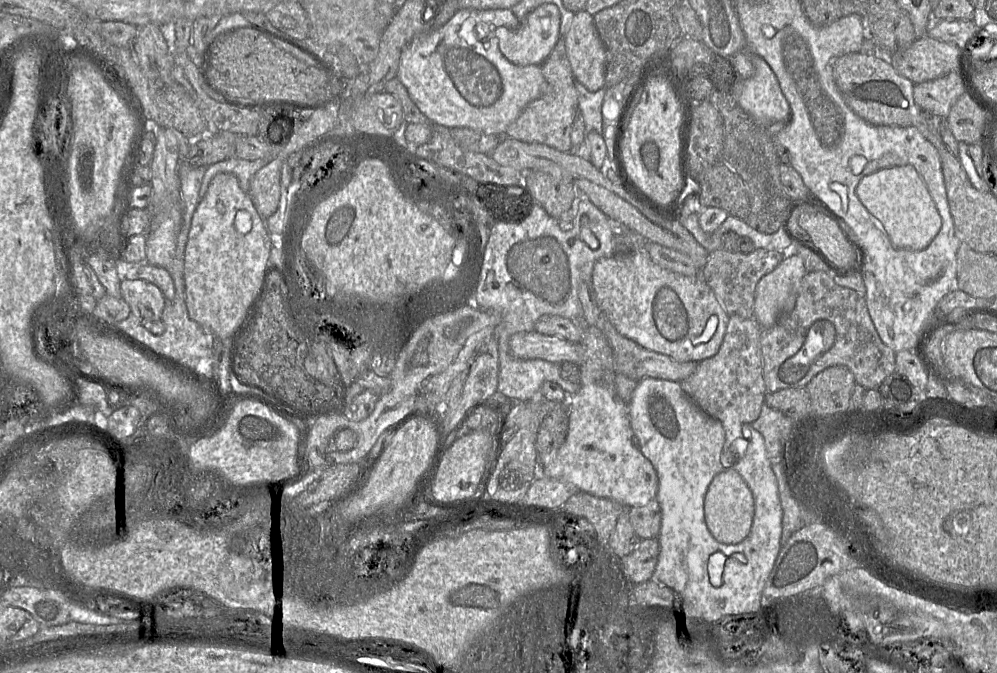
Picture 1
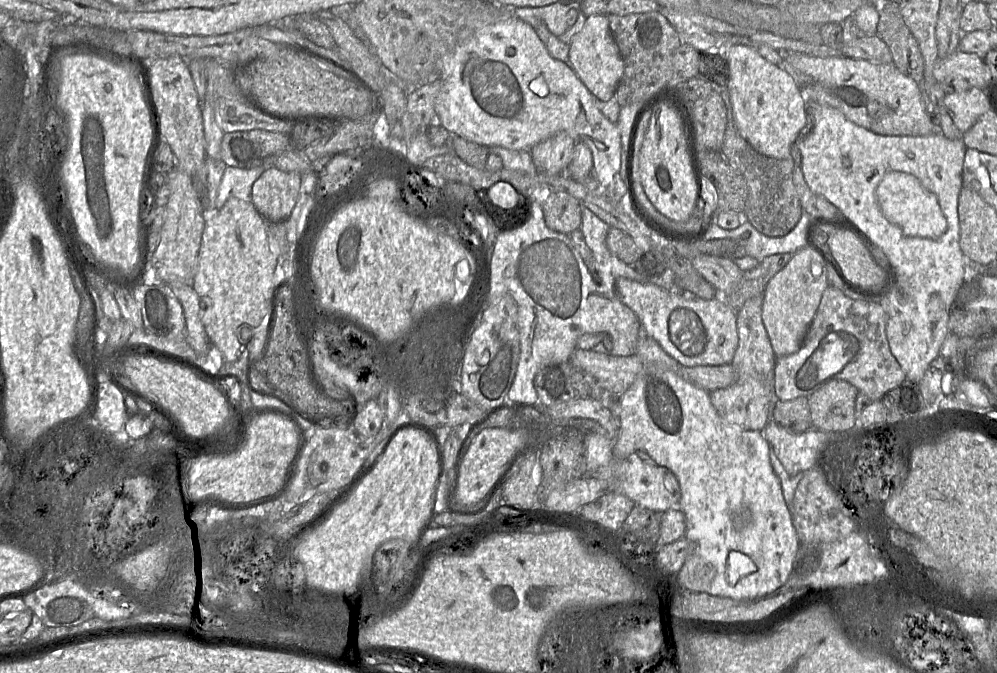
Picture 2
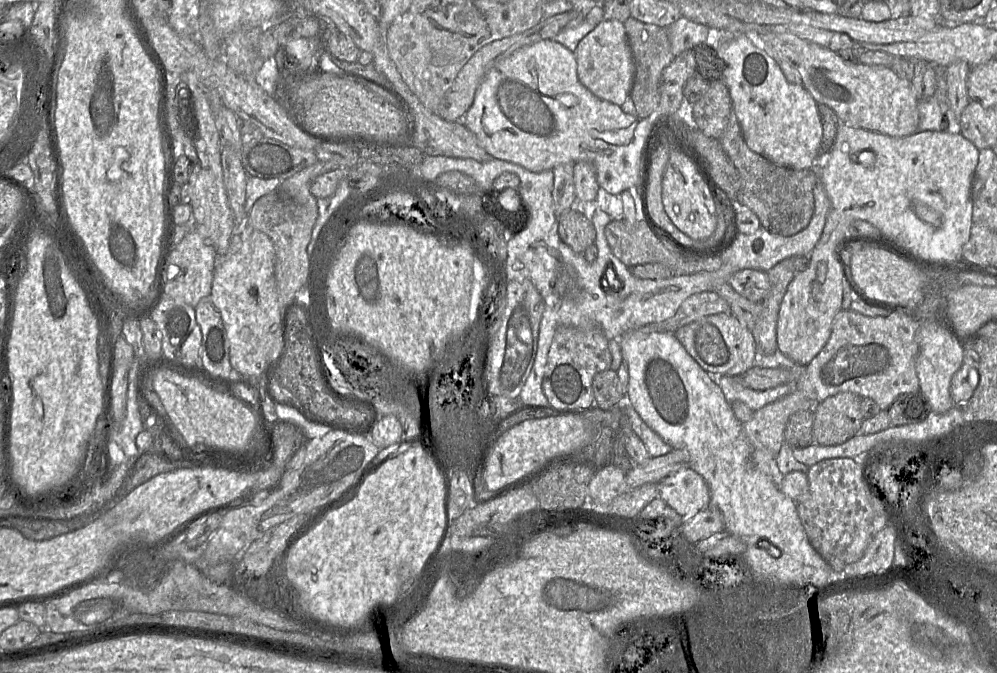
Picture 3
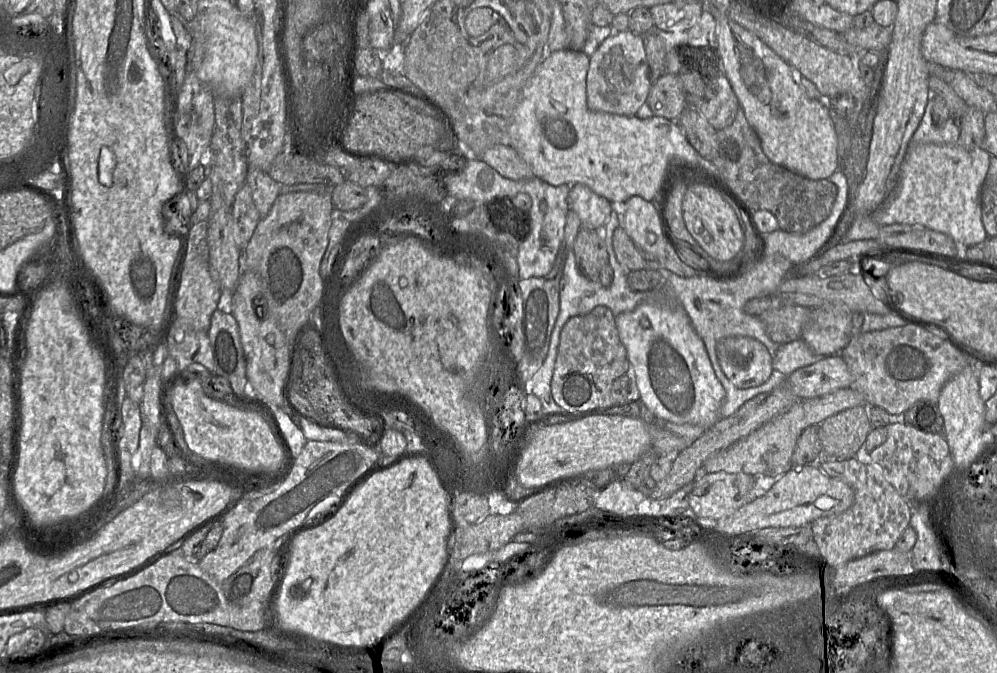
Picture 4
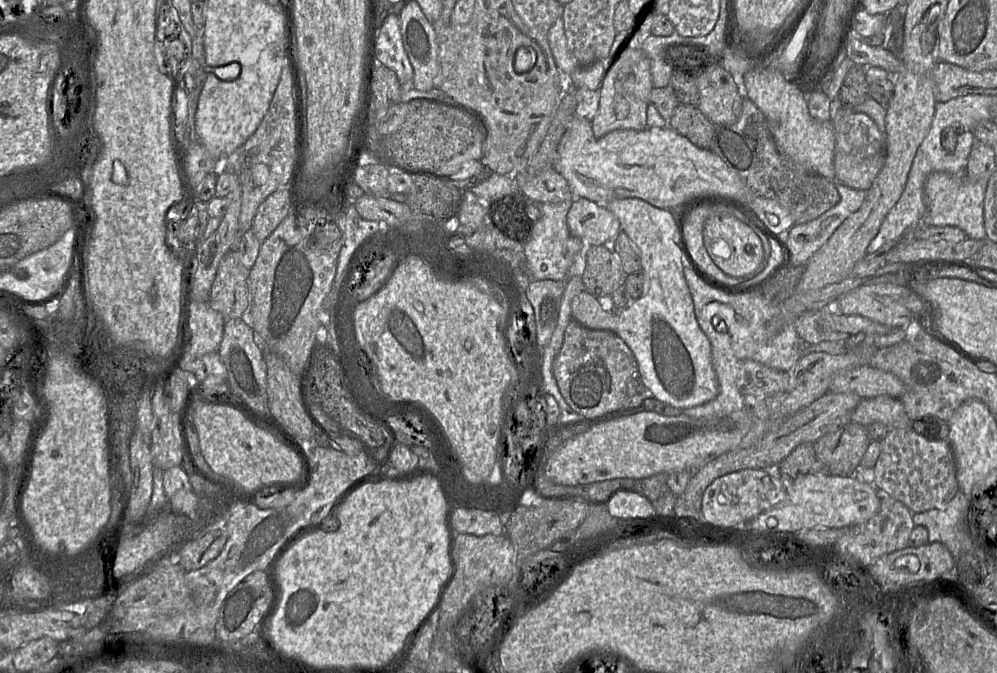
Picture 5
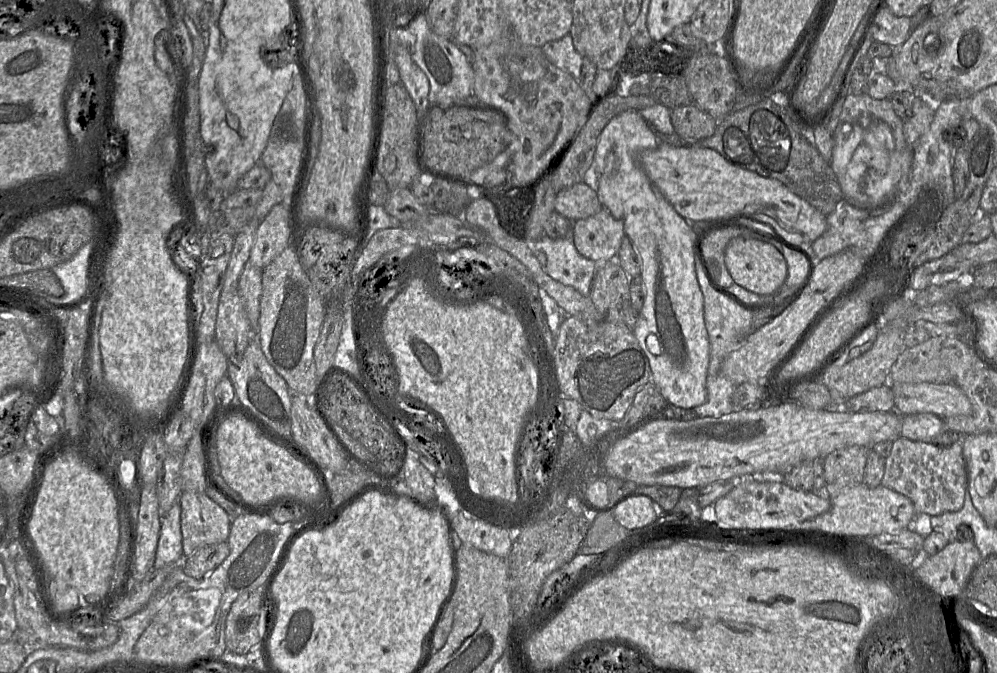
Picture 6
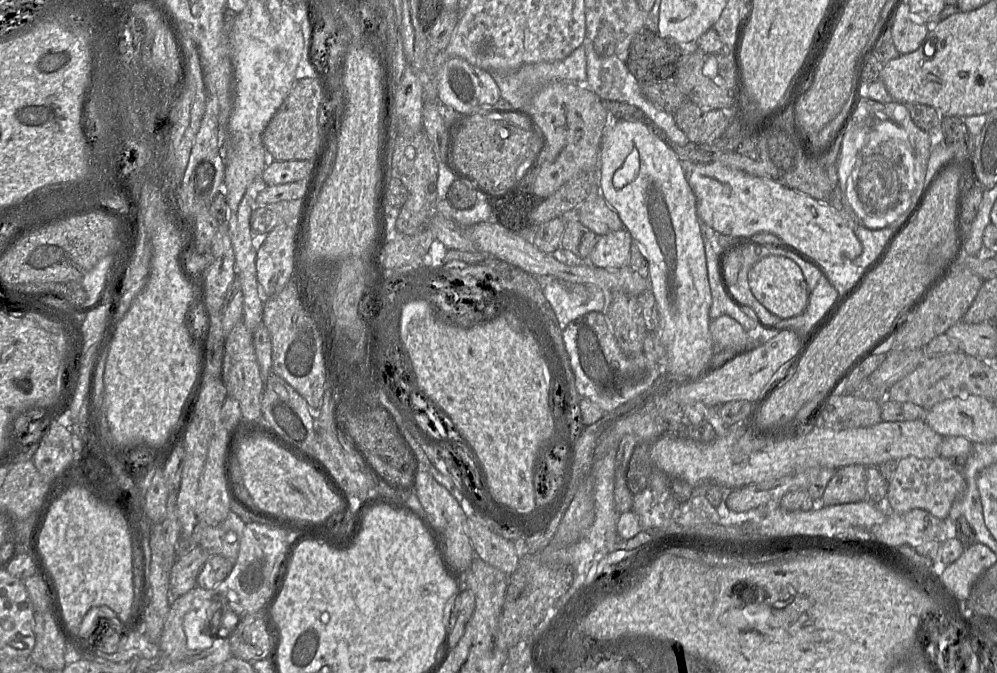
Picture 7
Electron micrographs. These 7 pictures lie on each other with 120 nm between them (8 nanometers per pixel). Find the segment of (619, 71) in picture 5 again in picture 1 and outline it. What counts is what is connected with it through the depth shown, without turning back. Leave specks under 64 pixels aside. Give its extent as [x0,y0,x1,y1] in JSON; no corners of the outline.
[564,11,606,92]

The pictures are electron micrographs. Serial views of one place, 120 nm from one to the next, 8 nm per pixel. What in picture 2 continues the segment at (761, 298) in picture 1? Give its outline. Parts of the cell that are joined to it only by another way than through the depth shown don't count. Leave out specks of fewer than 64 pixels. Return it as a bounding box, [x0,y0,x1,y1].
[762,238,830,357]

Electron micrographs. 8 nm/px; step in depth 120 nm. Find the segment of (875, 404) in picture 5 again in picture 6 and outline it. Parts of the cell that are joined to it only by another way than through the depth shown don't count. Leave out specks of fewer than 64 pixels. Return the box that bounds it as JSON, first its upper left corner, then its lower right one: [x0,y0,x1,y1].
[901,414,946,443]

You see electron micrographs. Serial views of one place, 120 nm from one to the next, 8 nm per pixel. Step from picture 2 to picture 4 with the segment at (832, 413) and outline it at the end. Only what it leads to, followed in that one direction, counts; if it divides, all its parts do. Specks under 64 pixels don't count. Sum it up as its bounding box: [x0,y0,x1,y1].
[818,404,871,459]

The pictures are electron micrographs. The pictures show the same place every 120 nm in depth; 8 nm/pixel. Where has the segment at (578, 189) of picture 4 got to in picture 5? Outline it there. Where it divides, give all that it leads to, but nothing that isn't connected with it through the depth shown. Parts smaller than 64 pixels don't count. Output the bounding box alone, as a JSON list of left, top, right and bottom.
[567,198,621,245]

